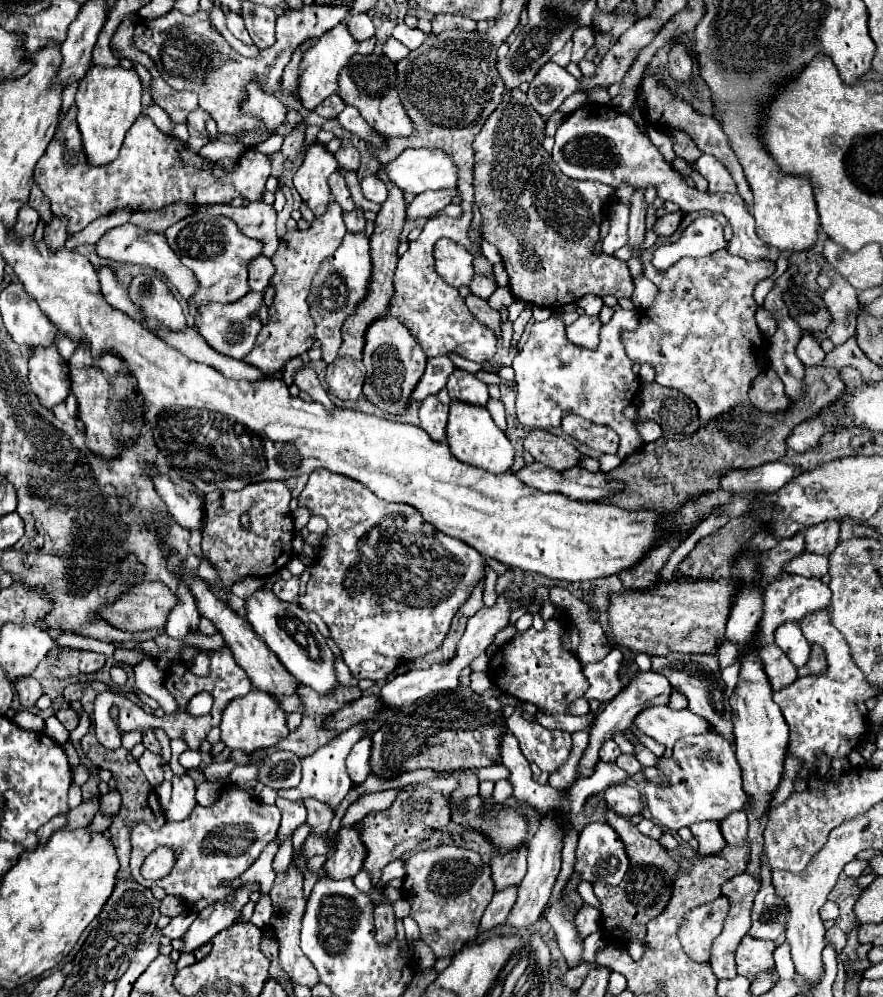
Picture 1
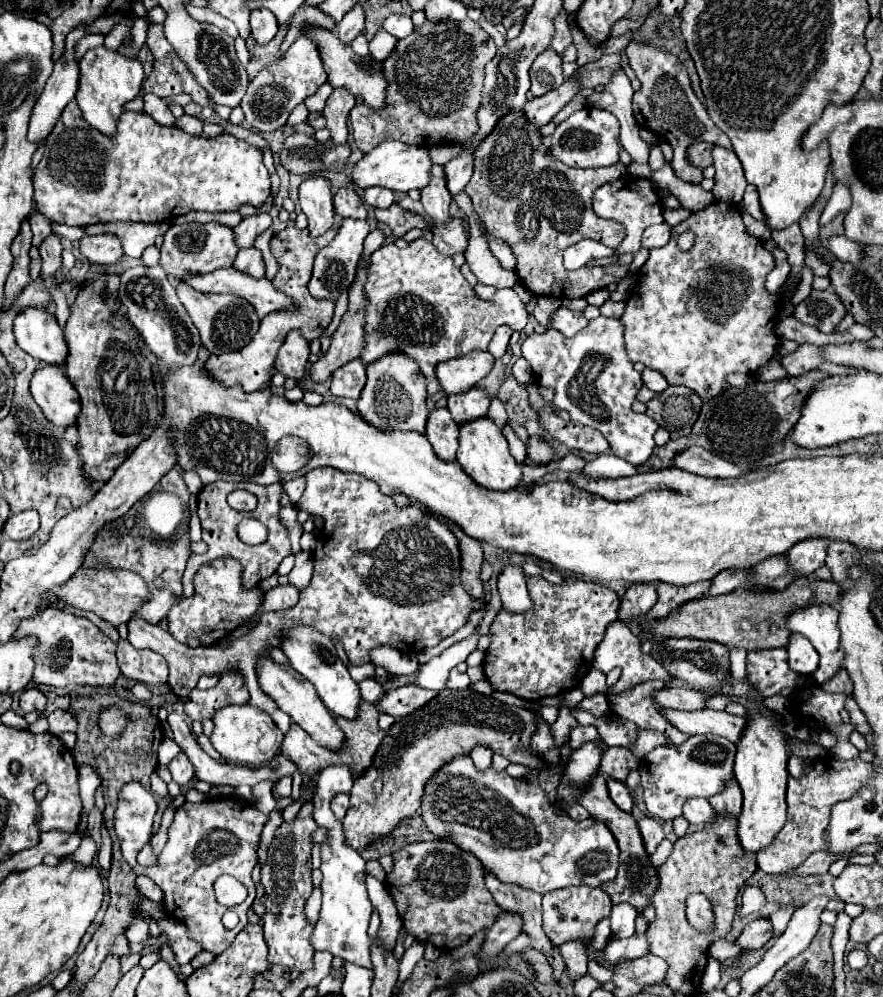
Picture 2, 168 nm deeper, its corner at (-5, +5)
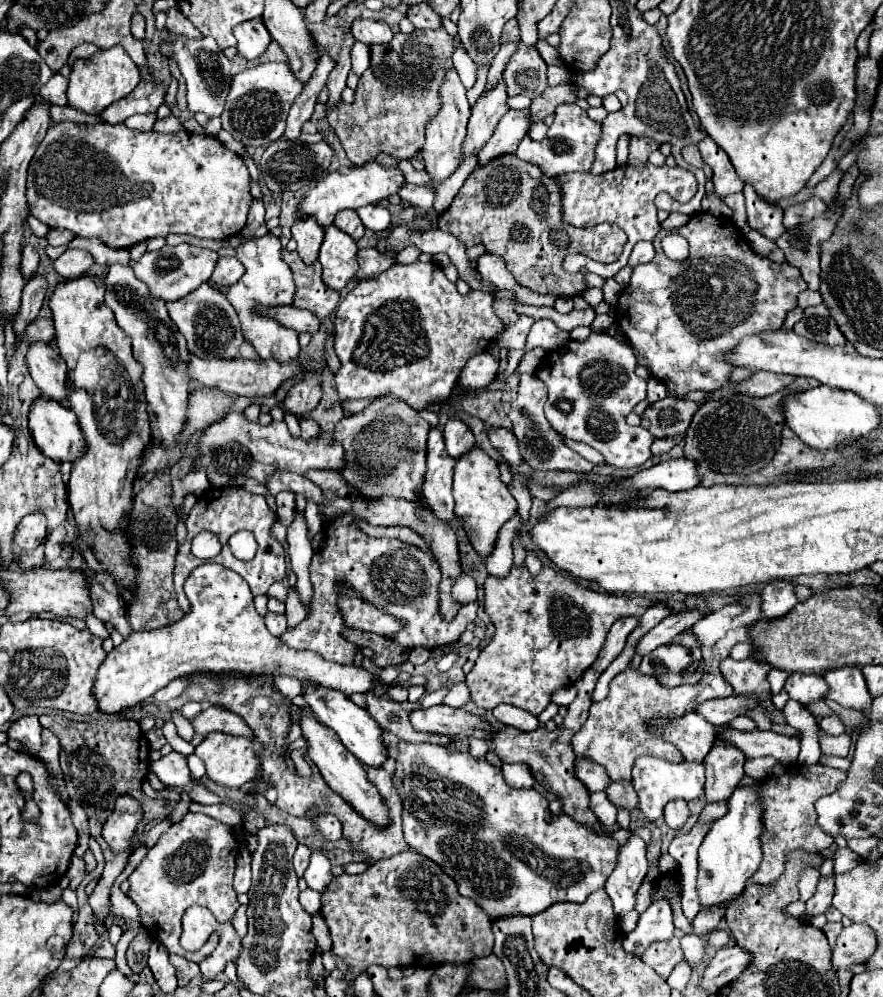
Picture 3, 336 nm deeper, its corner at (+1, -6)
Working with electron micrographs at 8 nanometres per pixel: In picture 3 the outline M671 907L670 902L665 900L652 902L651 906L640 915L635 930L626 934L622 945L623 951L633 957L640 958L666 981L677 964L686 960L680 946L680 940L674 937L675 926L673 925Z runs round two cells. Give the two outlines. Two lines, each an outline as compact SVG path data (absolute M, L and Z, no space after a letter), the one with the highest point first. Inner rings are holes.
M661 900L640 915L635 930L626 934L623 951L633 957L641 958L645 950L653 943L674 938L673 911L670 902Z
M674 937L651 944L641 955L640 960L667 981L677 964L686 958L681 949L680 940Z

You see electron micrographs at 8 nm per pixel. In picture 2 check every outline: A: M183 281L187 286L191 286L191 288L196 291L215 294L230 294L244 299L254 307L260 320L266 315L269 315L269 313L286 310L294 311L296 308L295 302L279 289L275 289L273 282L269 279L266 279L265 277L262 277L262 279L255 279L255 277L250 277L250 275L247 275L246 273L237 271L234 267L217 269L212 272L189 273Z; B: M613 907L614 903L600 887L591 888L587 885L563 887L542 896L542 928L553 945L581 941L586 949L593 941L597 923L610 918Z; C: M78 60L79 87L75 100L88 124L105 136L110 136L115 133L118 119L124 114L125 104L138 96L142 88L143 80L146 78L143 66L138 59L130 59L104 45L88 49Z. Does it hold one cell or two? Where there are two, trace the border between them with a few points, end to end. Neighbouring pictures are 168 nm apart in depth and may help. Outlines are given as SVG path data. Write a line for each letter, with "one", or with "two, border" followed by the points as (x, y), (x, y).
A: one
B: one
C: one

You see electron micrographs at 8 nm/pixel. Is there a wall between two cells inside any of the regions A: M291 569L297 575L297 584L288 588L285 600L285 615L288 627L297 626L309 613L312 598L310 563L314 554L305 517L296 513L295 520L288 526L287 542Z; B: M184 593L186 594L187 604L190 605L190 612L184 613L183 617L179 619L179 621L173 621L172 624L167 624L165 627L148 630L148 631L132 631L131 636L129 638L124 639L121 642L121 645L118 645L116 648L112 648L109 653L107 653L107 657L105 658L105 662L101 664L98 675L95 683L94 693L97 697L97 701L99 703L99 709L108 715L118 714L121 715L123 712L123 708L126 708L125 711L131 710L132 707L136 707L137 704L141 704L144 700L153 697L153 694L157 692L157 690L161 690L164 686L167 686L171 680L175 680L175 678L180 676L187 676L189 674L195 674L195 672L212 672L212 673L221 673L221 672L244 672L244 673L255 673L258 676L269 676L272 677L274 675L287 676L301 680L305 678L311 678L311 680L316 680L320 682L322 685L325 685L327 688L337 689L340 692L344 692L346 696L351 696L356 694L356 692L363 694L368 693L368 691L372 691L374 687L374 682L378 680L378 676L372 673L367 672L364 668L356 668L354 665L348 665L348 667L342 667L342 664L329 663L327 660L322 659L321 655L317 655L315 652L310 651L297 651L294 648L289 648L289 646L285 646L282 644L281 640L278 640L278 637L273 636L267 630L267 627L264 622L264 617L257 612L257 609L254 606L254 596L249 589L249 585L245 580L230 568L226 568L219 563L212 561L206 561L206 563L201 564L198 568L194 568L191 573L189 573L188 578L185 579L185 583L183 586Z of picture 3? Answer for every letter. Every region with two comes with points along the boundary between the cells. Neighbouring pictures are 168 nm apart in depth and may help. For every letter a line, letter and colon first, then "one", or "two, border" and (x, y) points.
A: two, border (295, 586), (303, 607), (308, 612)
B: one

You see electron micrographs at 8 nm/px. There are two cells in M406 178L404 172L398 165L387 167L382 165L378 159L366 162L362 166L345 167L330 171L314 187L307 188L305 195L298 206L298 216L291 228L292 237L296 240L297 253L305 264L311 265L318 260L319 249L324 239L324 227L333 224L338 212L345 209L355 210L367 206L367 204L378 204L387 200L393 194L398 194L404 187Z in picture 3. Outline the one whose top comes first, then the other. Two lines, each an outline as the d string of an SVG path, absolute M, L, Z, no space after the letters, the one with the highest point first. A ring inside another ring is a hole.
M377 158L362 166L353 165L349 168L341 166L337 170L330 171L329 175L314 187L305 190L305 195L298 206L298 216L314 216L318 224L329 227L330 224L333 224L338 212L345 209L357 211L358 208L367 206L367 204L383 202L393 194L398 194L405 183L404 172L398 165L387 167L382 165Z
M297 216L291 233L297 242L296 251L303 262L311 265L312 262L317 261L324 239L324 226L318 224L314 216Z

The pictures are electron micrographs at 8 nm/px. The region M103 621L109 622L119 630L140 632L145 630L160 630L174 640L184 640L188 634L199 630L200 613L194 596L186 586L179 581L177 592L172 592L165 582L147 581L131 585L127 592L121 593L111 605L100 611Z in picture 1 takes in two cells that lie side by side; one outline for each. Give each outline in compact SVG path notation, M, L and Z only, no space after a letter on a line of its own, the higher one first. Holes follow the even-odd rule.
M145 580L137 585L132 584L127 592L121 593L115 602L106 606L99 614L103 621L109 622L119 630L128 632L140 632L152 628L160 630L165 628L168 615L178 607L178 603L180 598L166 586L165 582Z
M179 581L177 592L180 603L174 611L168 615L165 629L166 636L174 640L184 640L188 634L199 630L200 613L198 612L194 596L186 586Z

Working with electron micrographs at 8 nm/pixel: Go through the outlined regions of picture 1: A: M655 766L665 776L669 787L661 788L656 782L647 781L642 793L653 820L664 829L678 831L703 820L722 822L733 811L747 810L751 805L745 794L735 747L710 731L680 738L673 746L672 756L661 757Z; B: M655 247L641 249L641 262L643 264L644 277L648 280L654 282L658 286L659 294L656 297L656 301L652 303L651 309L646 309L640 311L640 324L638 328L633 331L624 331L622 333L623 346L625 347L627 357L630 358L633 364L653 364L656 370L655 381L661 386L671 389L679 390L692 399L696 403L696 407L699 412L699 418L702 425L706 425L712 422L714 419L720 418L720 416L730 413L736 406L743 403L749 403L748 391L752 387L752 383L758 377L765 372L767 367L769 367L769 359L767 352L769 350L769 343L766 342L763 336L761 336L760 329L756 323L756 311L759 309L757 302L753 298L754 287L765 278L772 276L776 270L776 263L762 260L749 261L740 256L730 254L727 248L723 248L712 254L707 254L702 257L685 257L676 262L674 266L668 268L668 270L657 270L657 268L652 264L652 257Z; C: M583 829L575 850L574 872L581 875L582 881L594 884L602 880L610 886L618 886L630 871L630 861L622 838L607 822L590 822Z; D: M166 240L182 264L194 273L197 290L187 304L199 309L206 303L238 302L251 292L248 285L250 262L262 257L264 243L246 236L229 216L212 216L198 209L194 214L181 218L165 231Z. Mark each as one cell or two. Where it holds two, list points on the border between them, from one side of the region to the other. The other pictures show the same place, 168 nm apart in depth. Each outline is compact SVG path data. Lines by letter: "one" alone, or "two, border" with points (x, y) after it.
A: one
B: one
C: one
D: one

